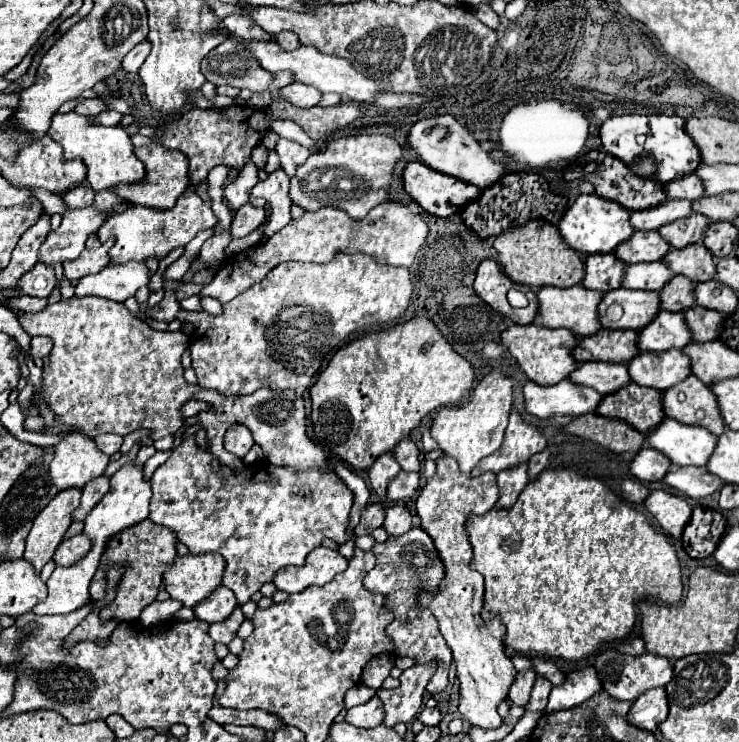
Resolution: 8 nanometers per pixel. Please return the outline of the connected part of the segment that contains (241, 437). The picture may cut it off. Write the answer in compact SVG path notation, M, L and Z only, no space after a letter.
M232 425L224 435L224 449L236 455L238 459L244 459L252 445L254 445L252 433L244 425Z

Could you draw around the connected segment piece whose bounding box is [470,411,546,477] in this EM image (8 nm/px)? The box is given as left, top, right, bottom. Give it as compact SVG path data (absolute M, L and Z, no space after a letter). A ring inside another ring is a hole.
M512 411L502 447L498 449L498 453L492 453L492 457L484 457L470 475L480 477L486 471L500 473L518 467L542 449L546 449L546 439L534 427L526 425L516 411Z

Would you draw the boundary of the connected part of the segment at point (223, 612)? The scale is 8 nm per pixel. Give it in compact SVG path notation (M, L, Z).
M220 585L206 601L194 607L196 619L202 619L206 623L220 623L238 607L238 601L234 601L234 591Z

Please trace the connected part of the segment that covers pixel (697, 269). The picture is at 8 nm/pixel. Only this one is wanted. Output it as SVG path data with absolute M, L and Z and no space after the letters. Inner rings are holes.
M702 243L688 245L686 249L670 249L662 263L674 273L680 273L694 283L710 281L716 275L714 255Z

